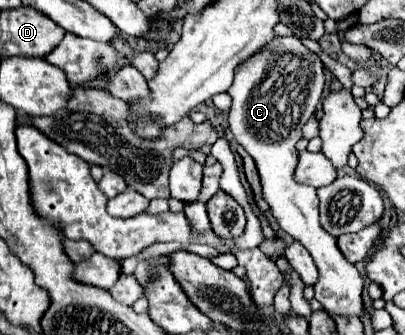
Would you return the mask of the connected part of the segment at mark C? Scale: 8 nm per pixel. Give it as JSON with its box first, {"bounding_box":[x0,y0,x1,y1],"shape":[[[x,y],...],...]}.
{"bounding_box":[226,36,362,316],"shape":[[[274,36],[266,46],[262,46],[256,54],[252,54],[244,64],[236,68],[234,84],[226,90],[232,96],[230,116],[228,124],[236,138],[236,142],[254,158],[260,182],[262,182],[262,198],[270,206],[272,216],[276,218],[278,226],[290,234],[296,242],[300,242],[310,256],[314,258],[320,280],[314,286],[316,300],[326,308],[328,314],[342,314],[342,316],[360,316],[362,314],[362,276],[350,264],[344,260],[344,254],[340,254],[340,248],[336,248],[336,238],[328,236],[324,228],[320,228],[318,220],[318,200],[316,200],[316,188],[298,184],[294,180],[294,170],[298,164],[298,150],[294,148],[296,142],[302,138],[302,126],[312,118],[324,90],[324,66],[316,54],[312,54],[296,36]]]}

